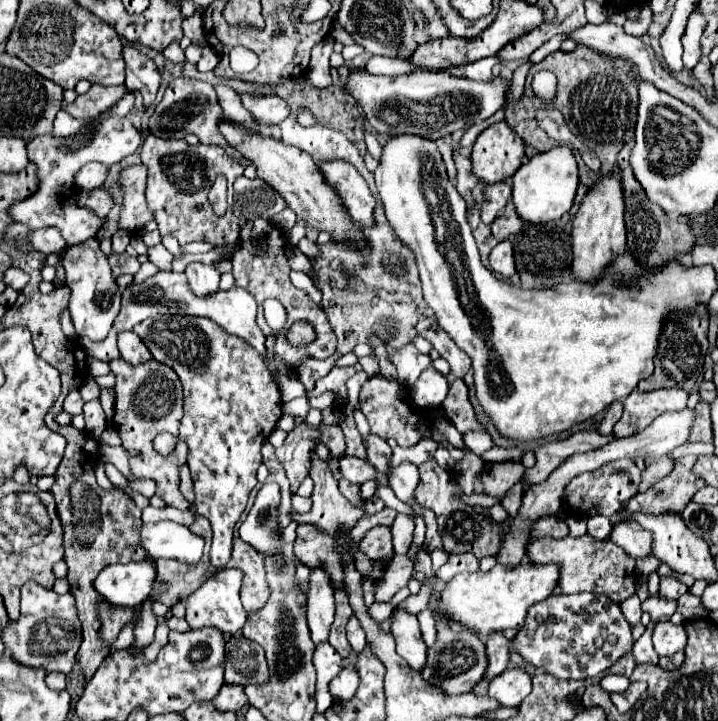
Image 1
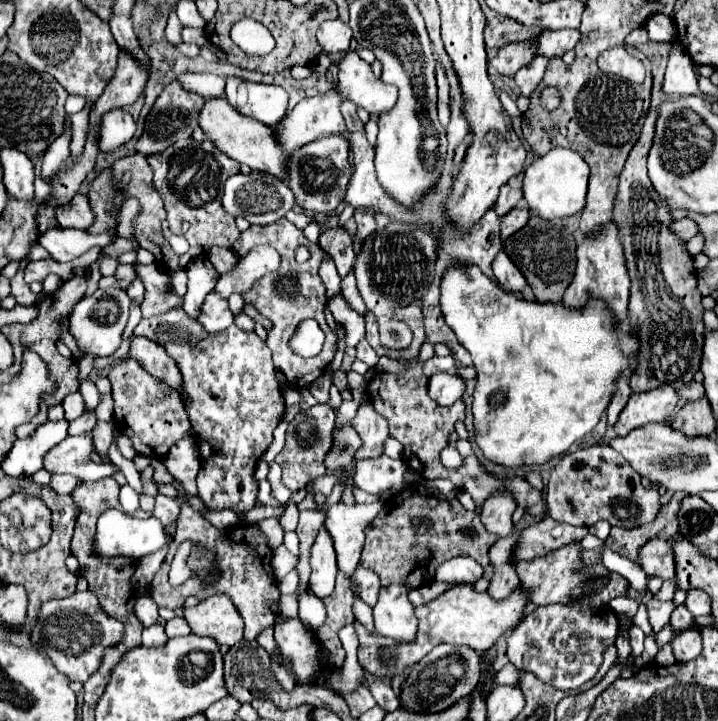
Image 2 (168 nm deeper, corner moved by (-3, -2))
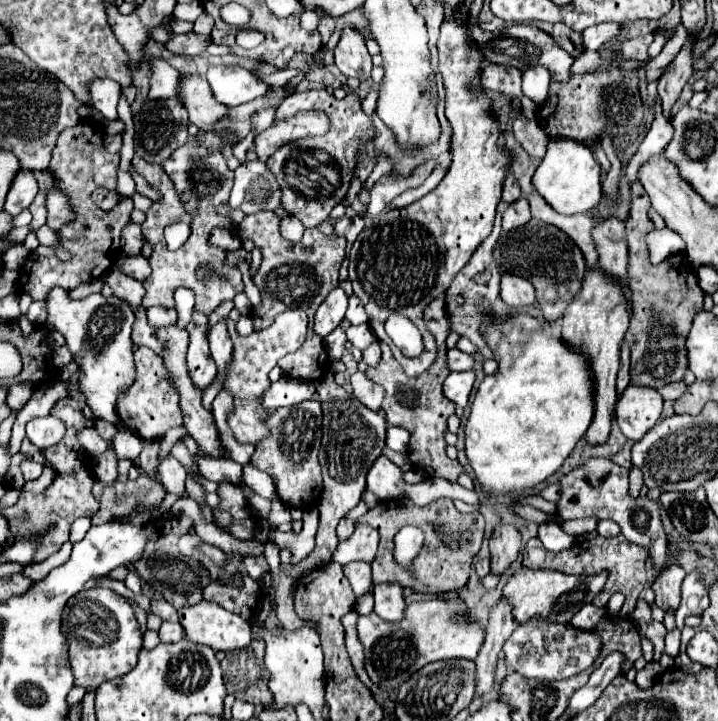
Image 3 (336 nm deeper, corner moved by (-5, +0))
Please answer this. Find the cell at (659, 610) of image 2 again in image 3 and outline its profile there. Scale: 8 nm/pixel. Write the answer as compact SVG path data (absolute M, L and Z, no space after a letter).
M650 621L648 631L646 631L646 639L650 639L654 645L654 663L658 663L664 653L664 637L666 637L664 625L658 621Z

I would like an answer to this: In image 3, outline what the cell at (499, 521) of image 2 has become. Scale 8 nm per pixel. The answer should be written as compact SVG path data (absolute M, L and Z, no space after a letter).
M498 525L490 539L492 553L492 573L504 575L516 561L520 551L520 533L512 525Z

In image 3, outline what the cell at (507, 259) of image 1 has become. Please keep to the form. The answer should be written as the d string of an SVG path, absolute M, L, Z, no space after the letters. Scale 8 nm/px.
M502 275L500 297L506 305L510 305L514 309L530 307L536 303L534 287L530 285L528 279L520 279L518 275Z

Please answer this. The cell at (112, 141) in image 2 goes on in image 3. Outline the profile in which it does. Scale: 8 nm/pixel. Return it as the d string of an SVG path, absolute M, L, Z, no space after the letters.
M94 79L88 83L92 105L104 115L104 119L118 119L116 105L120 97L120 85L112 79Z

